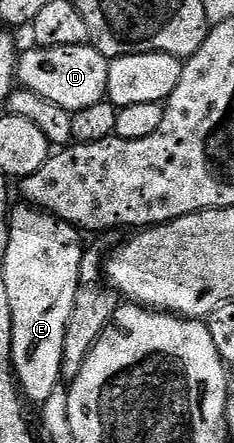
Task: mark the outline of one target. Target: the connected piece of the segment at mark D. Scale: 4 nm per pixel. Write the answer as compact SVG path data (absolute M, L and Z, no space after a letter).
M90 44L55 48L30 46L26 53L19 55L16 80L21 87L40 94L40 98L48 98L48 102L56 102L56 106L73 114L107 99L109 69L110 61Z

